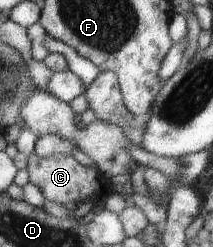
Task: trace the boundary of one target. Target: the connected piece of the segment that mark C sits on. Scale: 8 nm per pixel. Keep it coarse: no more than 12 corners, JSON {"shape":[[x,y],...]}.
{"shape":[[69,155],[26,156],[28,182],[55,204],[113,193]]}

